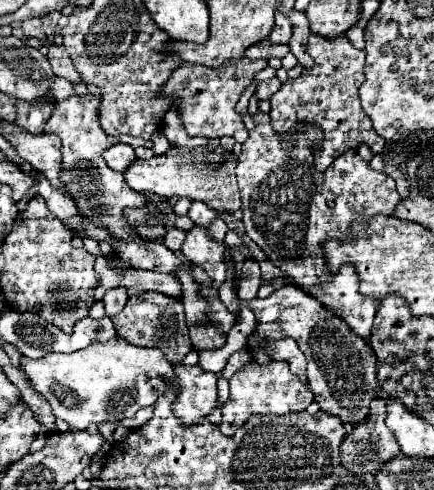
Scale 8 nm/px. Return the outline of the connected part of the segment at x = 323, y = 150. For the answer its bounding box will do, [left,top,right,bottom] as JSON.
[271,35,385,171]

